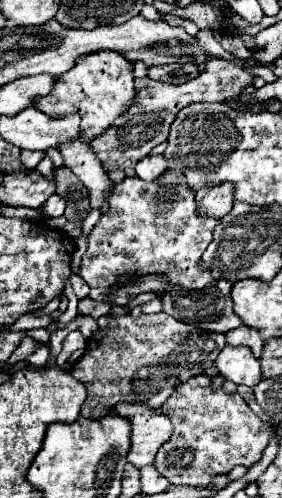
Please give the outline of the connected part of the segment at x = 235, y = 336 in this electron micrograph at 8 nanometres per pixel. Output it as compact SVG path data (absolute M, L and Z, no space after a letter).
M242 325L234 331L228 331L226 333L226 343L228 345L248 345L256 357L260 357L262 347L264 347L258 331L252 329L252 327L246 327L246 325Z

